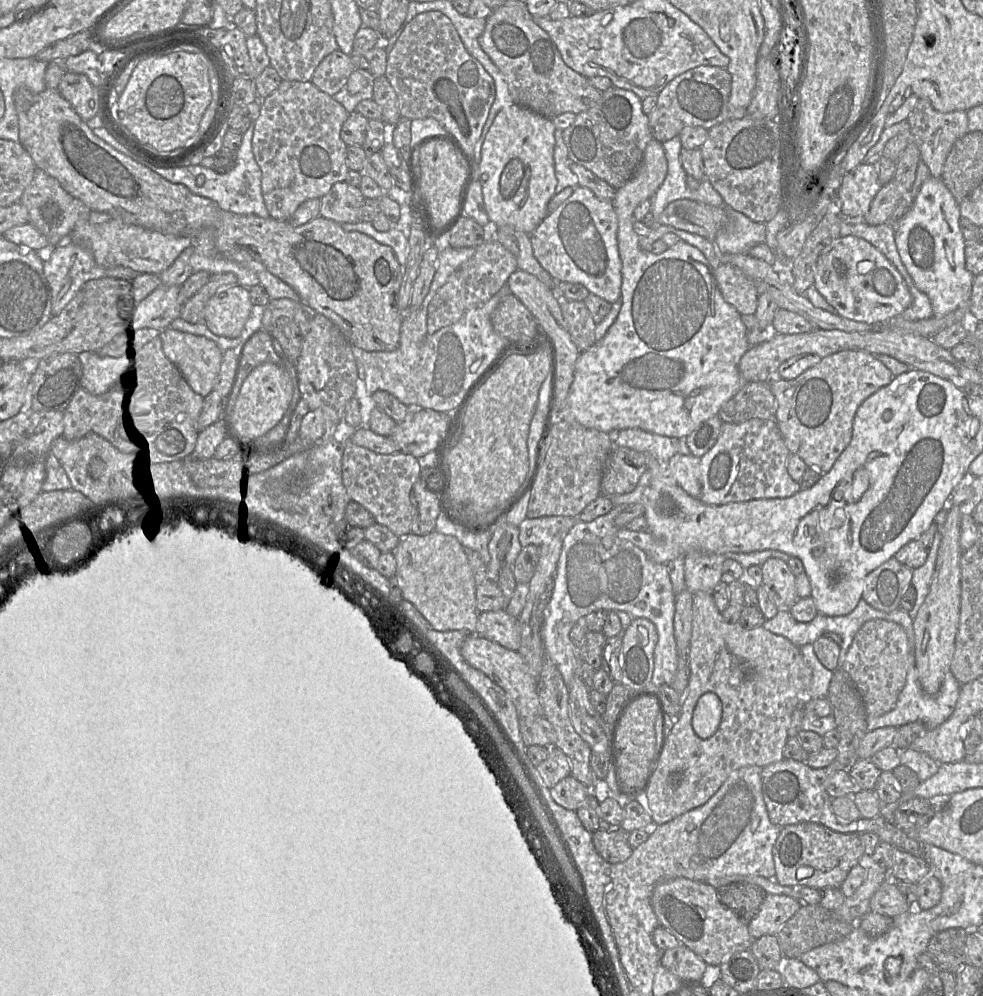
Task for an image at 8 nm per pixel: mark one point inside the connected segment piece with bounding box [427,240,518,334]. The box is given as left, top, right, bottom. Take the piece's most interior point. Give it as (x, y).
(479, 278)

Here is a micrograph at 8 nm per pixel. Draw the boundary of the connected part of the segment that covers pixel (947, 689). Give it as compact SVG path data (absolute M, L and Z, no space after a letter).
M914 657L914 661L907 672L906 683L898 696L896 706L893 710L882 716L875 718L867 717L867 732L884 727L900 727L914 722L922 722L927 729L933 729L947 721L954 712L960 688L960 683L949 671L946 673L940 691L936 695L931 696L924 693L918 681Z

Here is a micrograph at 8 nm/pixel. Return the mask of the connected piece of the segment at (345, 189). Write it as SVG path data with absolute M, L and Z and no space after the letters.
M337 182L320 198L320 216L337 223L360 221L360 209L365 197L358 186Z

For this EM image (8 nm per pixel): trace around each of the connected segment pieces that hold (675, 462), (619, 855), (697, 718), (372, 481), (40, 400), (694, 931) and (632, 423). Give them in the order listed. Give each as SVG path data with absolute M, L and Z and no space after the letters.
M677 453L667 463L671 476L690 496L699 498L702 491L700 459L693 455Z
M621 827L612 831L595 831L593 842L599 855L612 864L626 861L633 852L629 844L629 833Z
M713 692L704 693L693 711L692 727L702 739L711 737L718 729L722 718L722 704Z
M345 443L342 456L342 480L351 501L365 507L376 523L389 528L399 538L412 533L413 504L411 492L415 482L421 477L421 467L417 458L397 452L377 454L367 448Z
M56 353L40 359L27 385L32 411L63 412L80 388L81 376L77 354Z
M676 878L659 883L652 894L651 904L659 925L671 932L710 967L719 965L730 955L749 950L754 939L744 923L732 910L721 903L717 889L706 882Z
M652 138L637 171L629 181L616 189L612 201L618 217L622 307L604 338L580 353L568 394L569 418L587 428L606 433L640 428L680 439L718 415L721 407L744 385L739 363L750 345L742 315L724 300L718 287L715 277L717 265L711 264L698 248L683 240L661 254L644 251L633 229L635 208L656 193L665 180L667 170L663 143Z

